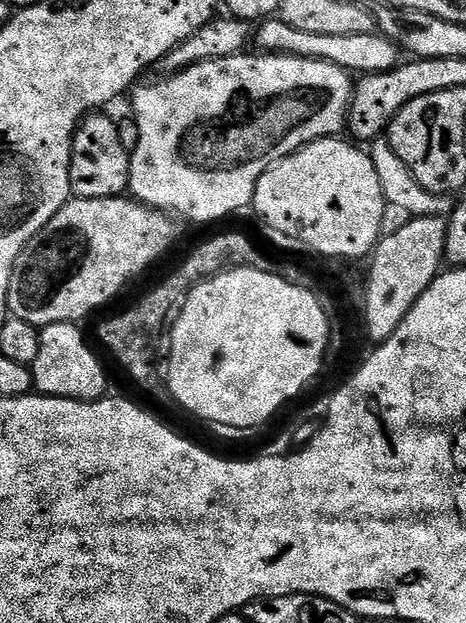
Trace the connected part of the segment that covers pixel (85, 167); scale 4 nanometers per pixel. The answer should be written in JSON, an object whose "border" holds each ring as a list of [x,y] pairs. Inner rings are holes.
{"border":[[[104,114],[85,115],[72,138],[70,189],[78,199],[118,199],[128,191],[132,157],[118,137],[117,120]]]}

